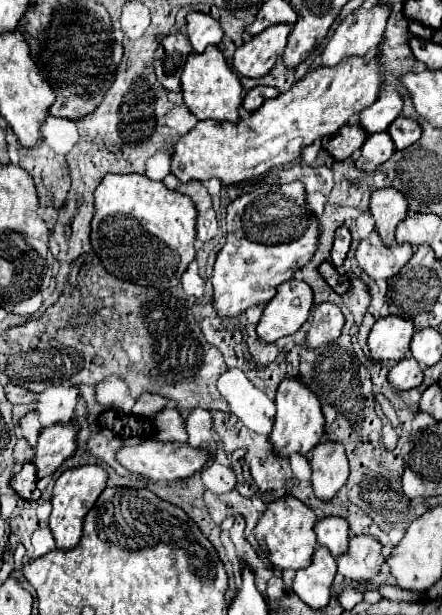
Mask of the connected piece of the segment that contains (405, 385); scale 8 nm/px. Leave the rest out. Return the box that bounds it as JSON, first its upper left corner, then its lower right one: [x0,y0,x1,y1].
[388,357,424,391]

